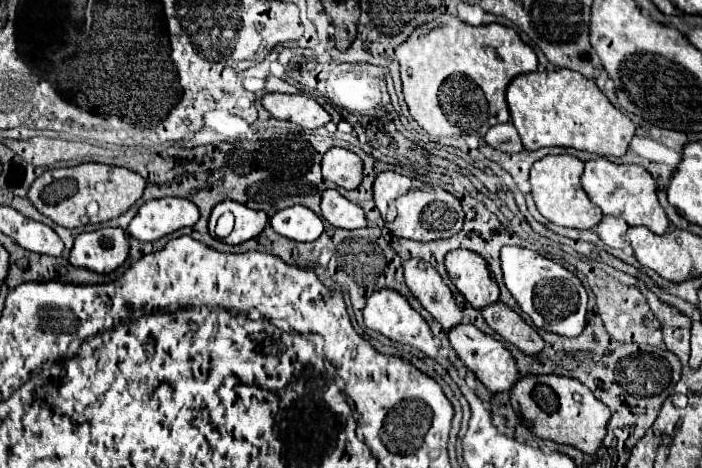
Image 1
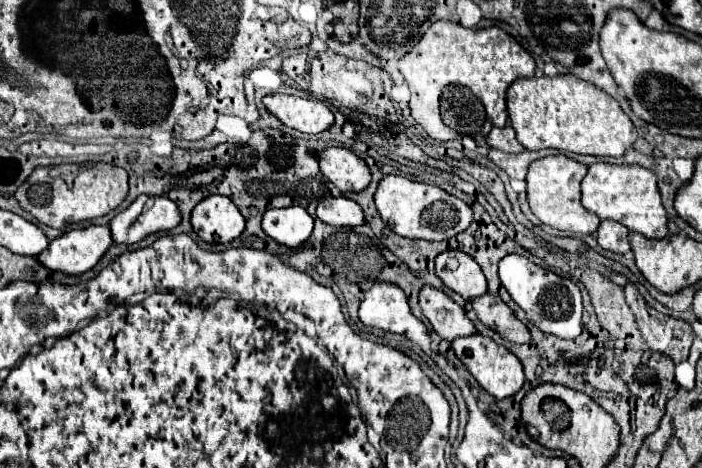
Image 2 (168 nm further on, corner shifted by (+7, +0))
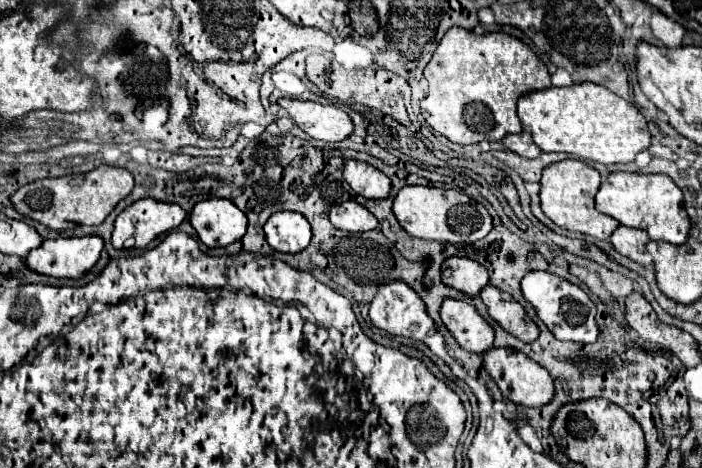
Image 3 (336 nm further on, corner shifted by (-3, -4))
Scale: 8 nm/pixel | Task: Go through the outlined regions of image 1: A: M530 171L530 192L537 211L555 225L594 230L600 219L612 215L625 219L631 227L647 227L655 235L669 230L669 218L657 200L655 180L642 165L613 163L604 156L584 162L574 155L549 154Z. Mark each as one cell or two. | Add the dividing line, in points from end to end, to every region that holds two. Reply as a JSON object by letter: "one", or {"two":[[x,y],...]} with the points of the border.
{"A":{"two":[[585,162],[583,171],[580,174],[580,185],[588,198],[604,215]]}}

